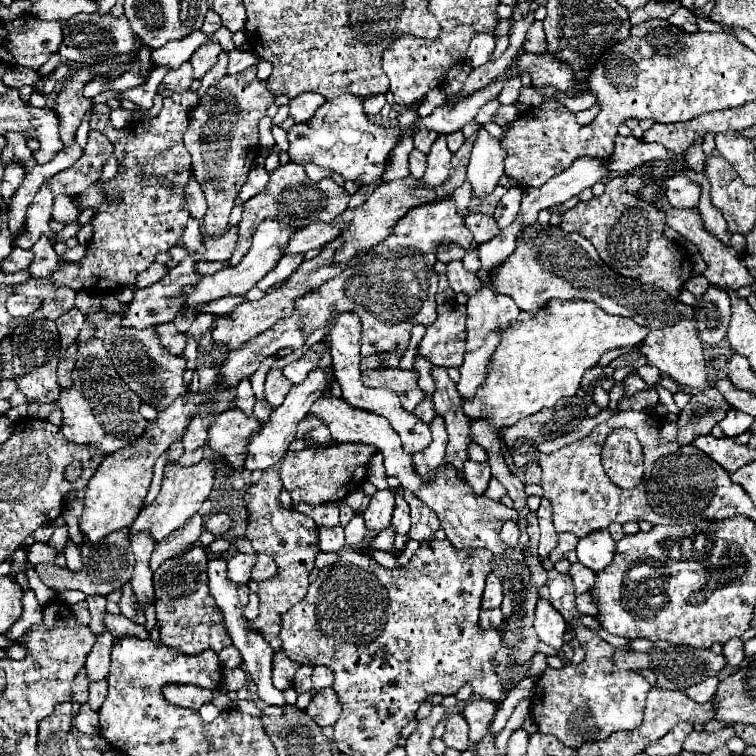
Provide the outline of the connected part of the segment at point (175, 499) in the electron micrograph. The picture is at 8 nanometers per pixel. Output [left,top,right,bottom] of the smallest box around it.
[129,459,215,543]

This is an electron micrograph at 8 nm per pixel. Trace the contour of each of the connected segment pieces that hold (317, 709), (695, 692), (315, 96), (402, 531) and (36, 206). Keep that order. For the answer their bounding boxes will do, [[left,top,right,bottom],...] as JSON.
[[305,689,341,727],[685,677,719,703],[289,93,325,123],[391,487,411,551],[19,183,55,249]]

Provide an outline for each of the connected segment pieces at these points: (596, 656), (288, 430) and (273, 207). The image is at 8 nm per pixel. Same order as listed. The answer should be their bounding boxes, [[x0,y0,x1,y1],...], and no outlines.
[[531,625,649,747],[245,369,327,471],[229,163,349,265]]

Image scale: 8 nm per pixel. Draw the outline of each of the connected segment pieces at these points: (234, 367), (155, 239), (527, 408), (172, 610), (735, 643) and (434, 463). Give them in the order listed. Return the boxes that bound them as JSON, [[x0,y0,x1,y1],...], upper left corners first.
[[219,197,477,387],[51,97,193,293],[463,299,647,431],[153,545,231,655],[723,637,743,667],[413,415,447,475]]

